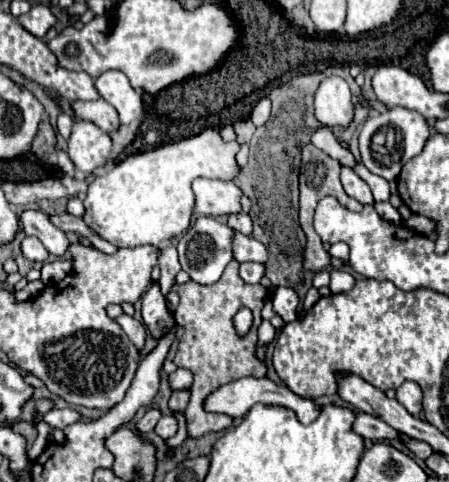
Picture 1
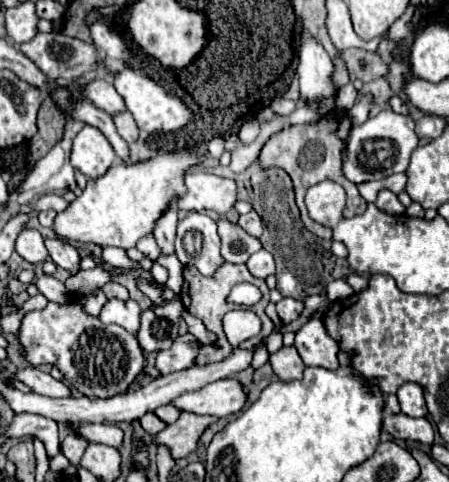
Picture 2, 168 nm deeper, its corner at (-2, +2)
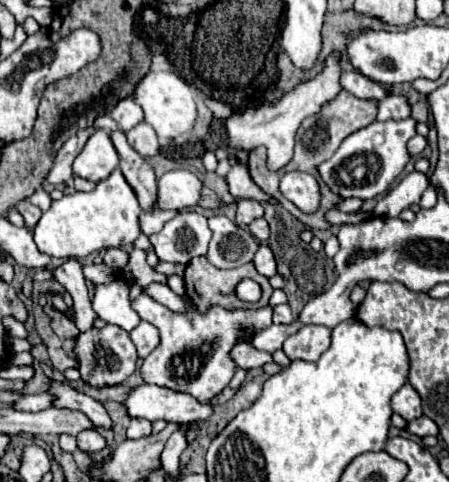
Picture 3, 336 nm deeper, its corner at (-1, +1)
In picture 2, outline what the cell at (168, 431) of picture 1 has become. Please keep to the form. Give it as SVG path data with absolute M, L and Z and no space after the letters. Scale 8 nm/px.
M148 412L148 414L144 414L144 416L140 418L140 426L142 426L148 434L158 434L160 430L166 428L166 424L164 424L156 414L152 414L152 412Z

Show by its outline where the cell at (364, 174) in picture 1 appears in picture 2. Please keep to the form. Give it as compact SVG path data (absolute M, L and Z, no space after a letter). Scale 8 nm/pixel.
M380 190L380 194L378 194L378 198L376 198L376 202L374 202L380 210L384 210L384 212L388 212L388 214L402 214L406 208L400 204L400 200L398 200L398 196L394 194L394 192L390 192L390 190Z

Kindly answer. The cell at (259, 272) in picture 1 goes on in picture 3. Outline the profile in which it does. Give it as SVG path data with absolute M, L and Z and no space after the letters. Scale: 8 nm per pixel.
M259 245L253 263L255 263L257 271L265 277L273 277L277 273L277 263L275 263L275 257L273 257L273 251L269 249L269 245Z

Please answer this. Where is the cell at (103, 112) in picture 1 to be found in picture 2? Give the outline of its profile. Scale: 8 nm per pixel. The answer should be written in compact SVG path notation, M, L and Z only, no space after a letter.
M124 110L124 112L120 112L120 114L112 114L112 120L114 120L114 126L116 126L118 134L120 134L128 144L138 138L138 126L136 126L136 122L134 122L134 118L132 118L130 112Z

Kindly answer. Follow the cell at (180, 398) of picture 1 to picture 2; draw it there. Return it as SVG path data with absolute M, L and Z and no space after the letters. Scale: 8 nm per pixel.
M166 404L166 406L160 406L160 408L156 410L156 414L158 414L166 424L172 424L172 422L176 422L176 418L178 418L182 412L176 410L176 406Z

